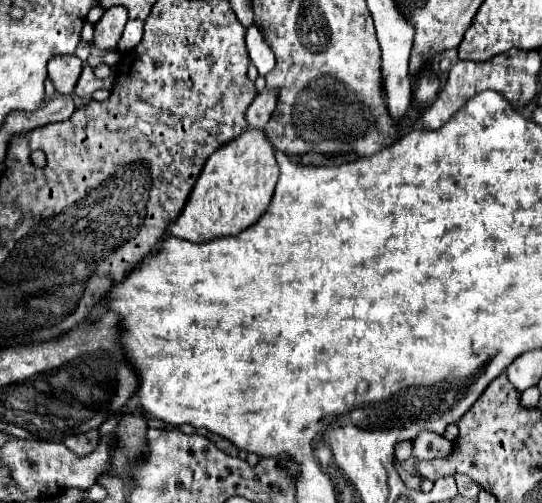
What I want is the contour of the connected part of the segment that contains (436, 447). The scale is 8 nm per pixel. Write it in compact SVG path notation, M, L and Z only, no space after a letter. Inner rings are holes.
M419 433L419 437L413 441L413 449L415 449L417 459L431 461L431 459L439 459L439 457L449 457L453 443L449 443L443 435Z

